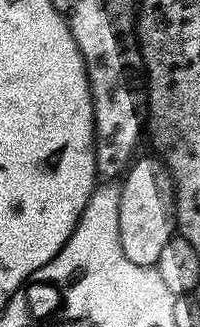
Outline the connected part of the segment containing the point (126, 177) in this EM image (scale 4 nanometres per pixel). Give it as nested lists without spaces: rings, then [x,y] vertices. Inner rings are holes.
[[[137,157],[129,165],[120,182],[120,203],[118,204],[118,232],[122,236],[122,252],[133,264],[155,267],[166,240],[174,236],[176,225],[176,189],[172,186],[172,177],[159,157]]]

